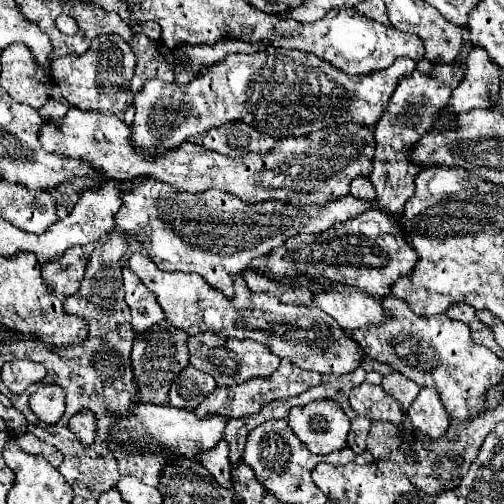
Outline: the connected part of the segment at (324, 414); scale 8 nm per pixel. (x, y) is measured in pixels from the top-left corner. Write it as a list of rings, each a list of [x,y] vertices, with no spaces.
[[[322,399],[304,407],[292,407],[288,425],[314,455],[328,455],[346,447],[350,419],[338,403]]]

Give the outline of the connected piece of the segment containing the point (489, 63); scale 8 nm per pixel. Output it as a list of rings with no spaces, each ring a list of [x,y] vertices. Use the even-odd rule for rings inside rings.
[[[470,47],[464,81],[452,91],[448,111],[464,113],[476,107],[492,107],[498,97],[498,69],[500,67],[488,57],[484,47]]]

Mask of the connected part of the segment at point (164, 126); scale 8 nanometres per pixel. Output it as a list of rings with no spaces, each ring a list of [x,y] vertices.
[[[268,47],[266,51],[242,55],[242,53],[230,53],[222,61],[210,65],[208,69],[200,71],[190,83],[164,83],[160,79],[150,79],[144,83],[142,91],[134,97],[136,115],[130,125],[132,129],[132,143],[138,147],[138,151],[170,151],[178,147],[178,143],[188,141],[192,135],[206,133],[214,127],[220,127],[228,121],[244,121],[246,125],[252,125],[254,129],[274,137],[300,137],[308,135],[318,129],[334,127],[338,123],[362,123],[366,127],[374,127],[378,123],[378,117],[382,117],[382,111],[386,109],[386,103],[390,103],[390,95],[398,87],[400,79],[412,75],[416,71],[416,63],[412,59],[396,59],[388,69],[376,71],[370,75],[346,75],[344,71],[338,71],[334,65],[326,63],[324,59],[318,59],[310,53],[298,51],[298,49],[282,49],[282,47]]]

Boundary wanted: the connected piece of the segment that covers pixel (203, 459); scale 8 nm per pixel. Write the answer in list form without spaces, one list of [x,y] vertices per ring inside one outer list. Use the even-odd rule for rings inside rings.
[[[224,439],[216,443],[212,449],[202,451],[198,457],[200,463],[216,477],[216,481],[222,487],[230,487],[230,461],[228,461],[228,447]]]

